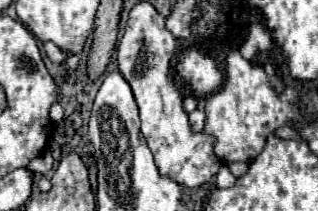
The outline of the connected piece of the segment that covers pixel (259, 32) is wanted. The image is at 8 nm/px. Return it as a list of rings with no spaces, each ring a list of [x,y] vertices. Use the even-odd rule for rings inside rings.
[[[252,23],[252,25],[250,25],[250,39],[242,45],[240,53],[242,53],[246,59],[252,59],[256,53],[266,53],[266,51],[270,51],[270,45],[272,45],[272,41],[270,41],[270,35],[268,35],[268,31],[264,29],[264,25],[262,25],[262,23]]]

